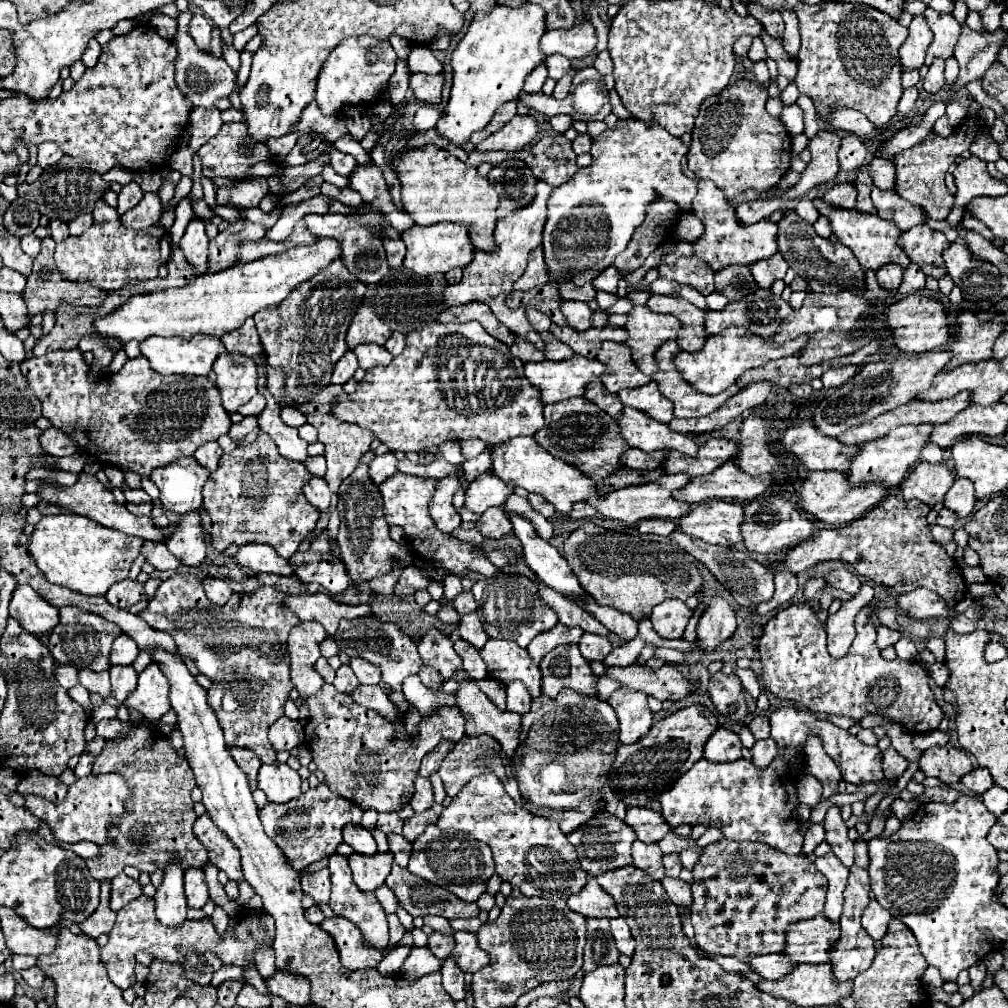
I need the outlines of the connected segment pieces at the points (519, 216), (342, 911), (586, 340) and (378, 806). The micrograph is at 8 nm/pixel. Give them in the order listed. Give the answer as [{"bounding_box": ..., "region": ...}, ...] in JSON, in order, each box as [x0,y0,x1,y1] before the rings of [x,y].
[{"bounding_box":[442,182,552,334],"region":[[[546,182],[536,184],[536,198],[530,202],[530,206],[512,212],[504,220],[498,220],[496,230],[494,230],[494,242],[496,242],[496,252],[476,252],[472,264],[464,268],[464,276],[458,284],[446,286],[442,292],[442,304],[444,306],[458,306],[458,304],[470,304],[470,302],[484,302],[490,306],[494,316],[510,328],[514,334],[530,334],[534,332],[532,324],[526,318],[524,308],[508,308],[504,304],[506,296],[512,292],[514,282],[522,276],[526,270],[528,254],[534,250],[538,244],[542,244],[542,228],[546,222],[546,200],[552,192],[552,186]]]},{"bounding_box":[328,854,388,950],"region":[[[334,854],[330,856],[330,862],[328,862],[328,868],[330,868],[330,874],[332,874],[332,896],[330,896],[330,908],[338,914],[338,916],[344,916],[348,920],[352,920],[360,930],[362,934],[366,936],[366,940],[370,944],[374,944],[376,948],[384,950],[388,946],[388,922],[386,922],[386,912],[382,910],[382,906],[378,904],[376,896],[374,894],[368,894],[368,892],[362,892],[354,886],[352,882],[352,872],[350,872],[350,866],[348,866],[348,858],[342,856],[342,854]]]},{"bounding_box":[550,326,628,358],"region":[[[552,326],[550,330],[558,340],[568,344],[574,350],[574,354],[582,354],[582,356],[590,356],[590,358],[596,356],[596,352],[598,352],[598,348],[600,348],[600,344],[604,340],[626,342],[626,338],[628,338],[624,328],[610,328],[610,326],[606,326],[606,328],[590,328],[586,332],[572,330],[570,326],[562,326],[562,328]]]},{"bounding_box":[304,684,464,812],"region":[[[324,684],[316,696],[308,698],[310,708],[310,720],[304,728],[304,738],[308,740],[308,746],[314,754],[314,764],[318,770],[326,776],[328,788],[358,804],[362,810],[376,810],[376,812],[396,812],[404,804],[410,802],[410,796],[414,792],[414,778],[418,774],[422,758],[436,748],[436,744],[444,738],[452,738],[454,742],[464,738],[464,718],[458,710],[458,706],[438,706],[434,714],[424,716],[420,722],[420,728],[414,736],[408,736],[404,724],[390,722],[384,716],[380,716],[376,710],[364,708],[354,702],[352,694],[338,692],[332,684]]]}]

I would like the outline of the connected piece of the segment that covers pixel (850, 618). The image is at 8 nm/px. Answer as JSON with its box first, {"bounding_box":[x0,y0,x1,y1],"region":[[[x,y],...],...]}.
{"bounding_box":[826,584,874,658],"region":[[[862,584],[860,592],[848,600],[842,602],[842,608],[828,616],[826,626],[828,626],[828,652],[832,658],[842,658],[846,656],[848,648],[852,646],[854,640],[854,616],[858,614],[858,610],[868,604],[874,596],[874,588],[870,584]]]}

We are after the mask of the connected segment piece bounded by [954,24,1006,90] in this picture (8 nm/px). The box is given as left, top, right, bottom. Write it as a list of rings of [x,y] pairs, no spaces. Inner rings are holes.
[[[962,24],[962,34],[954,48],[954,58],[960,64],[960,74],[954,84],[954,90],[972,80],[982,80],[990,64],[996,62],[994,56],[1004,46],[1004,40],[1006,40],[1004,30],[998,30],[994,34],[980,34]]]

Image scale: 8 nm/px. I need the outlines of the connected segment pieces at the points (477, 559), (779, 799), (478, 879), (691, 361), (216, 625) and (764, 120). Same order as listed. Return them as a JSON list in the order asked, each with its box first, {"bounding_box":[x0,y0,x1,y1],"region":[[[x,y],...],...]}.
[{"bounding_box":[380,472,496,578],"region":[[[396,472],[394,476],[390,476],[386,482],[380,484],[380,492],[382,492],[382,498],[384,498],[384,518],[386,518],[386,522],[400,526],[408,534],[410,546],[418,556],[422,556],[426,560],[440,562],[452,574],[478,572],[484,578],[494,576],[496,566],[484,556],[482,546],[472,544],[472,542],[470,544],[460,542],[452,534],[444,534],[444,532],[438,532],[438,528],[434,528],[434,522],[428,516],[428,502],[434,494],[434,486],[436,486],[436,480],[432,480],[432,478],[408,476],[408,474],[402,474],[402,472]]]},{"bounding_box":[660,708,884,854],"region":[[[778,708],[770,714],[772,738],[778,744],[778,754],[766,770],[754,768],[750,761],[740,758],[728,764],[716,764],[708,760],[698,760],[672,790],[660,796],[662,816],[666,824],[706,824],[720,828],[722,836],[728,840],[752,840],[768,844],[784,854],[802,852],[802,834],[798,820],[798,798],[796,798],[796,778],[804,764],[804,744],[808,736],[818,736],[824,744],[824,752],[836,762],[842,778],[850,784],[866,784],[884,780],[882,774],[882,754],[878,746],[866,746],[848,730],[834,726],[826,718],[818,718],[812,712],[802,712],[796,708]]]},{"bounding_box":[408,824,494,902],"region":[[[436,824],[428,826],[422,836],[412,842],[412,856],[408,870],[432,884],[448,886],[448,892],[466,902],[476,902],[484,892],[488,880],[494,876],[494,860],[488,844],[474,840],[470,834],[444,834]]]},{"bounding_box":[674,328,806,394],"region":[[[728,328],[726,332],[710,336],[710,340],[706,340],[706,348],[700,348],[698,352],[678,352],[674,356],[674,366],[682,374],[682,378],[688,380],[692,388],[696,388],[698,392],[718,394],[728,386],[732,386],[742,372],[750,368],[758,368],[770,360],[792,356],[798,350],[802,350],[804,344],[806,344],[806,336],[788,340],[784,344],[776,344],[776,342],[764,340],[762,336],[748,334],[746,328]]]},{"bounding_box":[138,568,300,764],"region":[[[178,568],[160,584],[154,600],[138,616],[154,630],[170,632],[178,652],[194,660],[204,676],[214,678],[214,686],[208,690],[208,704],[222,724],[226,746],[248,748],[264,764],[274,764],[276,750],[268,742],[268,728],[284,716],[284,704],[294,688],[286,640],[292,626],[300,624],[300,620],[284,606],[288,594],[264,584],[254,592],[234,592],[224,606],[212,604],[202,585],[207,578],[214,578],[214,574]]]},{"bounding_box":[688,80,792,198],"region":[[[738,80],[720,94],[710,96],[696,118],[688,152],[688,170],[696,178],[712,180],[726,198],[748,188],[768,190],[790,168],[792,138],[778,118],[766,112],[768,92],[760,82]]]}]

